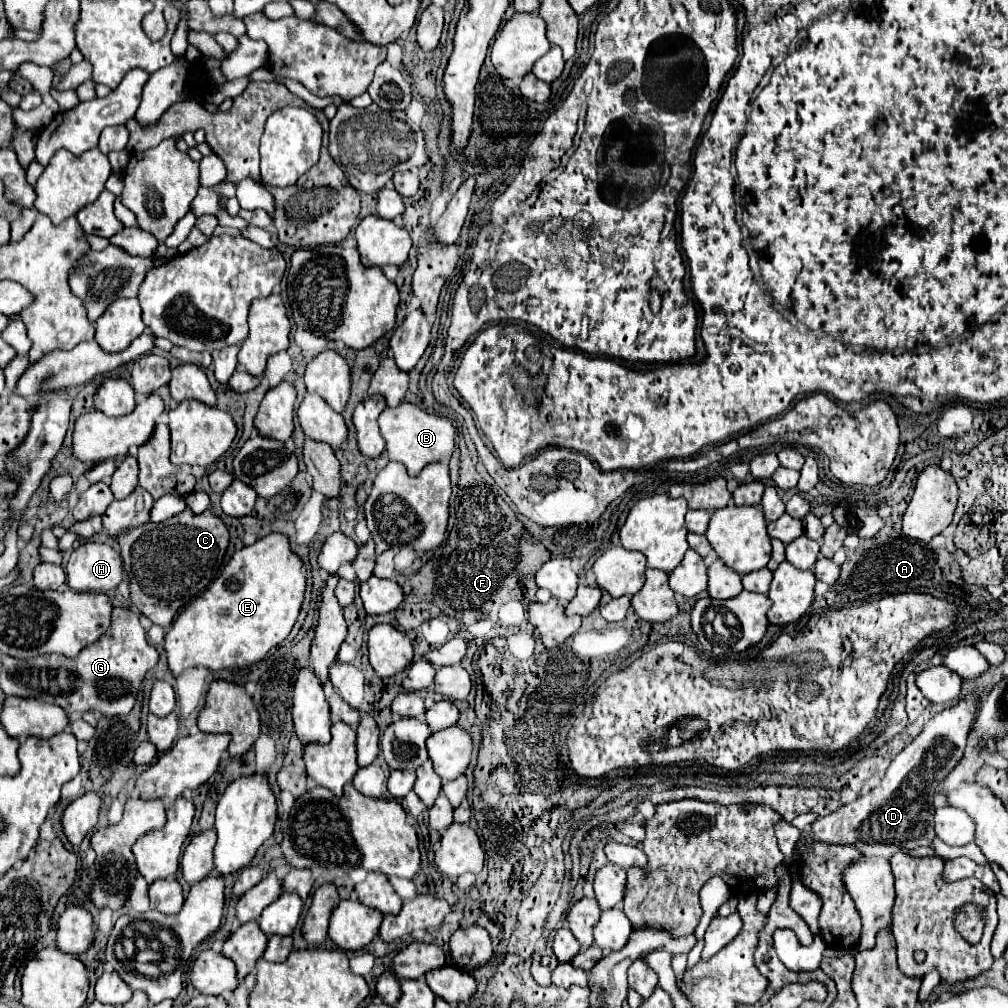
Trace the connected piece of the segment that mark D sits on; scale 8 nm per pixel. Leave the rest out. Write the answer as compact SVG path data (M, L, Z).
M968 694L952 708L928 720L922 732L892 760L880 786L856 798L854 802L838 808L836 812L824 816L822 820L814 822L812 836L828 844L868 842L868 844L894 844L908 850L918 846L930 846L930 840L936 834L932 828L934 792L940 790L942 780L962 760L968 734L978 714L978 704L980 698Z

